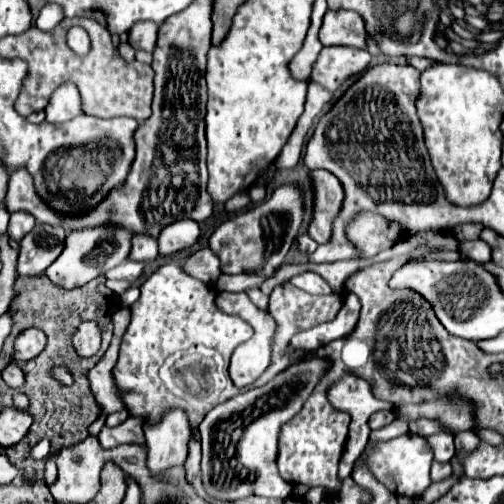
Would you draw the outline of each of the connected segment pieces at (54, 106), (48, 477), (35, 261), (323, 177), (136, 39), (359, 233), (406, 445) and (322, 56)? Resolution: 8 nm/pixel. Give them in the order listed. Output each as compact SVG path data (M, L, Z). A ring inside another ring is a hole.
M63 82L51 96L47 108L45 108L45 120L51 124L63 124L75 116L81 114L81 96L75 84Z
M52 455L47 459L45 472L44 472L44 479L46 484L49 486L53 484L57 479L57 466L55 463L56 455Z
M37 224L31 232L21 238L17 274L19 276L39 276L49 264L57 260L63 252L65 230L61 226Z
M311 170L309 176L311 176L313 192L315 192L309 236L315 238L315 242L325 244L331 236L331 222L343 202L343 186L327 170Z
M137 22L129 30L129 44L135 50L149 50L149 52L153 52L155 42L157 42L157 26L155 26L155 22Z
M363 212L347 224L347 238L359 248L361 258L371 258L399 240L399 226L381 214Z
M403 434L387 442L369 444L367 450L357 458L355 466L367 466L371 474L379 482L383 482L383 486L387 486L387 490L391 490L393 494L407 496L407 498L419 498L431 484L430 469L433 456L423 436Z
M329 46L319 52L309 82L319 82L319 86L333 92L349 76L361 74L369 62L371 56L367 50L357 50L349 46Z

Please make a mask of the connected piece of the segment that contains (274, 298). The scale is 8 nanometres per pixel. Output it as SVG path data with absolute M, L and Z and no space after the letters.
M289 282L277 286L271 292L271 298L269 298L269 314L277 322L273 343L289 343L293 334L297 334L301 330L307 330L307 328L313 328L317 324L333 320L335 314L339 314L341 306L343 306L343 296L335 294L335 292L327 294L327 296L311 296L311 294L295 288L295 286L291 286Z

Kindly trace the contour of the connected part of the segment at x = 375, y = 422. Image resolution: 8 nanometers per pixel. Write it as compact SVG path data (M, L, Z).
M375 412L369 418L369 428L371 430L379 430L379 428L387 426L389 422L393 422L393 420L395 420L395 414L393 412Z

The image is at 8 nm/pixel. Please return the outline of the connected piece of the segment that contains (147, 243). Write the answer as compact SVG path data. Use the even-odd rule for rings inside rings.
M135 234L131 240L129 260L135 262L153 262L157 258L157 240L147 234Z

